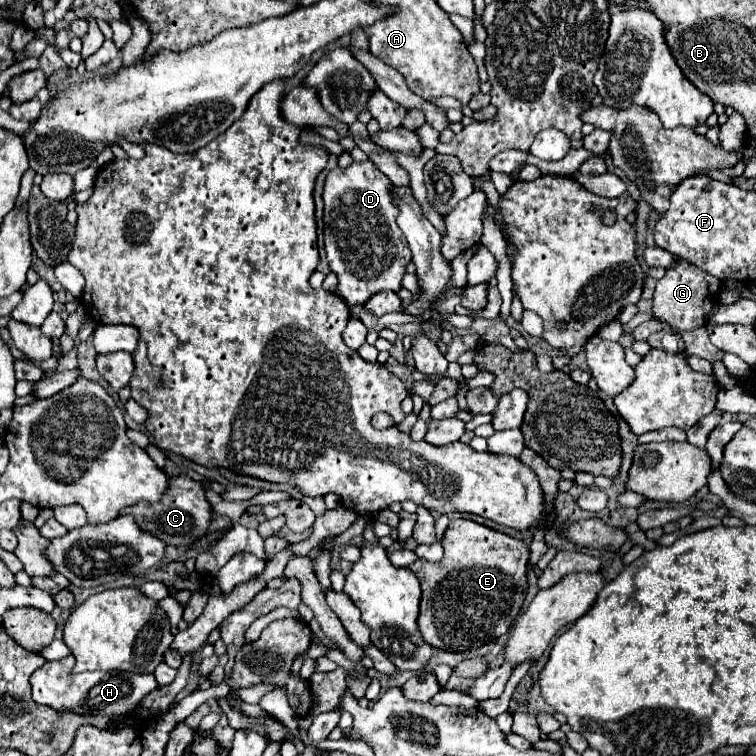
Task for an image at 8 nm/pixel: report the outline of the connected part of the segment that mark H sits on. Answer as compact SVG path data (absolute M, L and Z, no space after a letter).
M74 656L62 660L46 662L30 676L32 698L38 704L52 706L58 712L76 712L76 714L102 714L102 716L126 716L146 698L154 688L158 688L154 674L138 672L72 672Z

